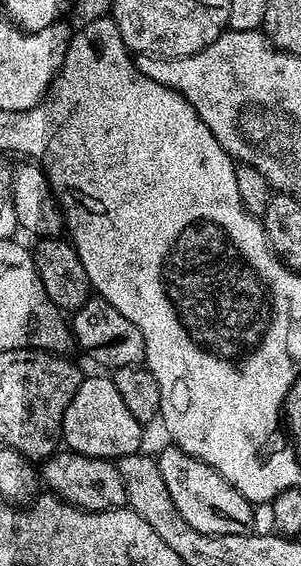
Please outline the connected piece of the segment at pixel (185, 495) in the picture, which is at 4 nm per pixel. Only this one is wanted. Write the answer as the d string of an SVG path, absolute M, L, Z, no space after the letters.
M168 445L161 455L155 456L158 473L162 473L162 481L166 481L166 489L170 492L170 499L182 513L186 525L198 529L198 533L207 535L246 535L255 528L255 506L222 473L218 473L202 460L187 455L181 447Z

